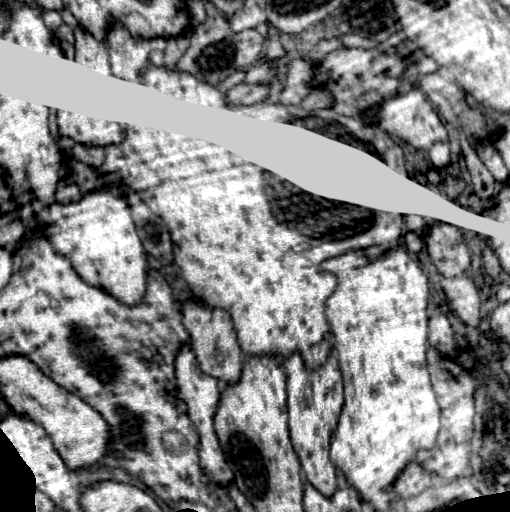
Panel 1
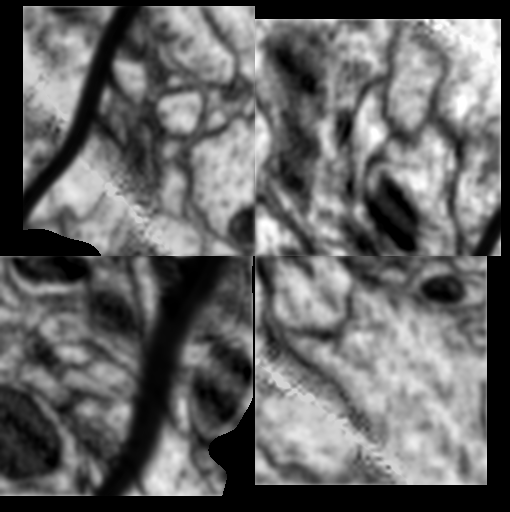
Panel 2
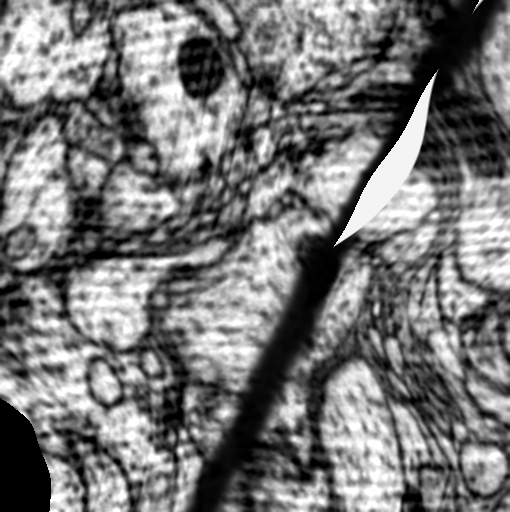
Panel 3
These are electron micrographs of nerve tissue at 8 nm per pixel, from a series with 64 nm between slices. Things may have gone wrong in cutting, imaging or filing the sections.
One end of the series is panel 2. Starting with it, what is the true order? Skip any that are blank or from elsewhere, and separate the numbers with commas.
2, 1, 3

